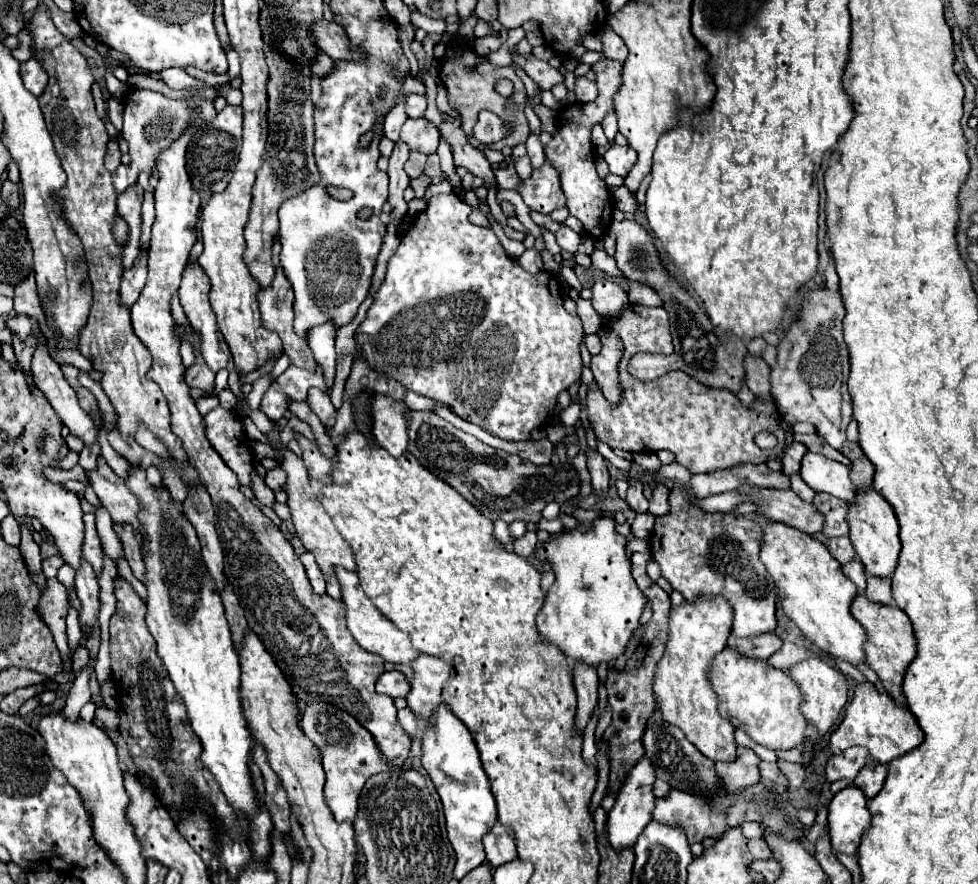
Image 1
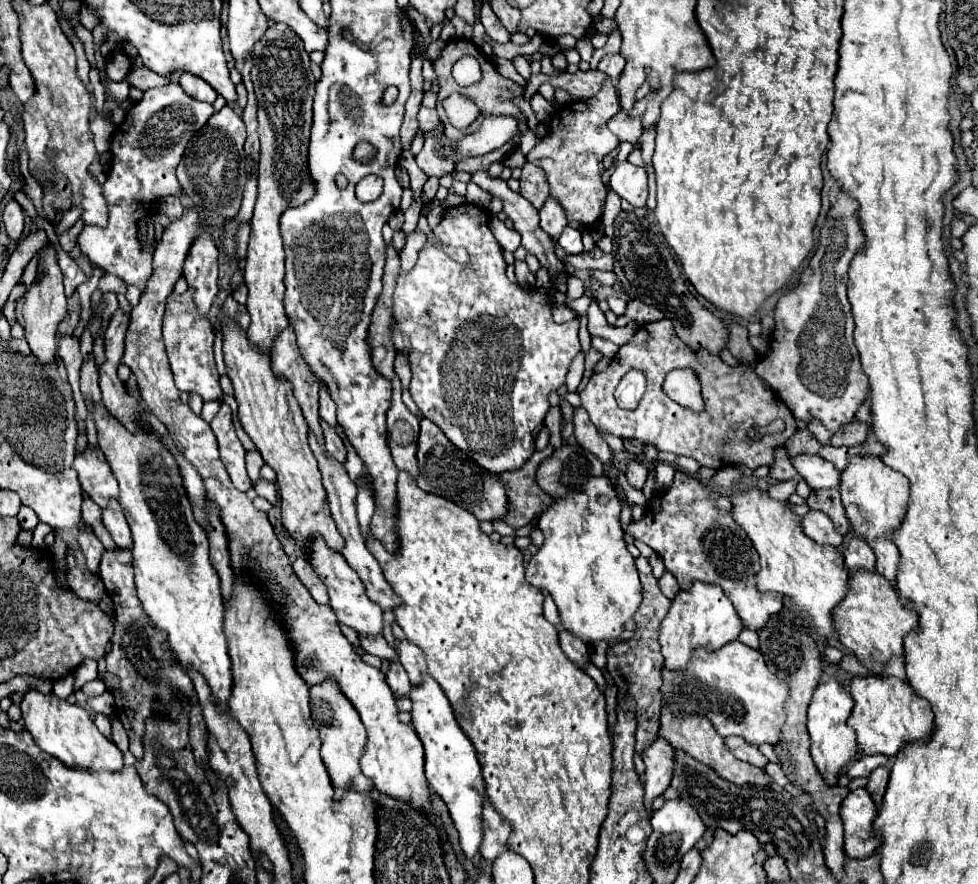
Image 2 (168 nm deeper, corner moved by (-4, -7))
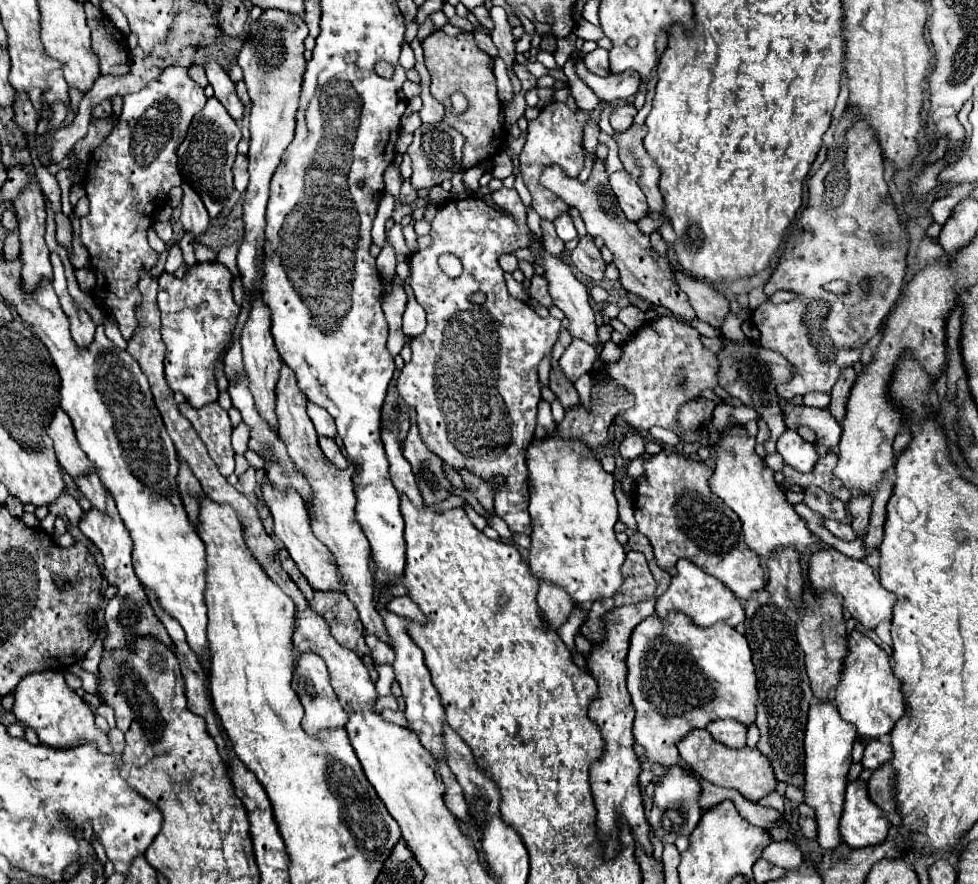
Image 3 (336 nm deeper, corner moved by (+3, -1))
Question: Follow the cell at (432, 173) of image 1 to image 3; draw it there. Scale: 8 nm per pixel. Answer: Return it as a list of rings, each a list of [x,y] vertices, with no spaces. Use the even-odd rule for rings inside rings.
[[[403,180],[401,192],[399,192],[399,202],[403,202],[403,204],[411,204],[415,198],[417,198],[417,190],[411,186],[409,180]]]

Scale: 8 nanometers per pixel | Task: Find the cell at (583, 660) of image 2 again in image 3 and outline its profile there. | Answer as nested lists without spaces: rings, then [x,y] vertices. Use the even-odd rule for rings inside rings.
[[[545,580],[539,586],[537,604],[543,610],[547,622],[557,630],[573,610],[573,602],[569,596],[565,596],[565,588],[557,588],[557,584],[545,584]]]

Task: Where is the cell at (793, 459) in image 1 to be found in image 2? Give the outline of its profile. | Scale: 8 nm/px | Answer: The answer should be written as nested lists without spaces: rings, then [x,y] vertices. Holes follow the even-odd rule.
[[[804,428],[804,430],[798,430],[786,444],[786,450],[788,450],[788,456],[794,458],[794,456],[800,456],[800,454],[816,454],[820,448],[818,440],[812,438],[812,434]]]

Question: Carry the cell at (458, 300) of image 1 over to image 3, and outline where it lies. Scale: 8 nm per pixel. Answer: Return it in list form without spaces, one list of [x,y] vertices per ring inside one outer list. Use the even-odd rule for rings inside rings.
[[[501,188],[501,190],[497,190],[495,196],[493,196],[493,200],[495,200],[495,204],[507,208],[511,216],[505,216],[505,214],[495,212],[495,210],[493,210],[485,200],[481,200],[481,198],[467,198],[467,200],[455,200],[455,202],[451,200],[451,202],[447,202],[445,206],[441,206],[441,208],[437,210],[435,218],[431,220],[431,222],[433,222],[433,246],[429,246],[429,248],[425,248],[425,250],[417,250],[417,252],[411,256],[411,282],[409,282],[409,284],[411,284],[411,288],[413,288],[413,292],[415,292],[417,302],[419,302],[419,304],[425,308],[425,312],[427,312],[427,328],[425,328],[423,334],[419,334],[417,338],[413,338],[413,344],[411,344],[411,348],[413,348],[413,360],[403,366],[401,376],[399,376],[399,380],[397,380],[397,390],[399,390],[399,396],[401,396],[409,406],[415,406],[415,410],[417,410],[417,428],[419,428],[419,432],[421,432],[421,440],[425,440],[425,446],[427,446],[431,452],[435,452],[445,464],[449,464],[449,466],[453,466],[453,468],[465,468],[465,470],[473,472],[475,476],[479,476],[479,478],[483,478],[483,480],[493,480],[495,476],[503,476],[503,478],[505,478],[505,484],[493,490],[493,492],[495,492],[495,494],[493,494],[493,500],[495,500],[495,504],[493,504],[495,514],[499,514],[499,516],[507,522],[507,526],[509,526],[511,532],[529,534],[529,532],[531,532],[531,518],[529,518],[529,510],[527,510],[527,506],[529,506],[527,466],[525,466],[523,462],[525,462],[527,446],[531,444],[531,440],[533,440],[533,436],[535,436],[537,404],[539,404],[539,400],[541,400],[537,364],[543,360],[545,354],[551,352],[553,344],[557,342],[559,330],[561,330],[561,322],[555,320],[555,318],[551,318],[551,316],[547,316],[547,318],[537,316],[535,310],[531,310],[525,302],[513,298],[513,296],[507,292],[505,278],[503,278],[503,270],[501,270],[501,266],[499,266],[499,256],[501,256],[501,254],[511,254],[511,252],[515,252],[515,250],[519,250],[519,248],[527,248],[527,246],[529,246],[527,208],[523,206],[523,202],[521,202],[521,198],[519,198],[519,194],[517,194],[515,188],[511,188],[511,190],[509,190],[509,188]],[[443,252],[451,252],[451,254],[455,254],[455,256],[461,260],[463,272],[461,272],[459,278],[449,278],[449,276],[439,268],[437,258],[439,258],[439,254],[443,254]],[[477,290],[479,290],[479,292],[485,292],[485,296],[487,296],[485,304],[481,304],[481,306],[473,306],[473,304],[467,300],[467,296],[473,294],[473,292],[477,292]]]

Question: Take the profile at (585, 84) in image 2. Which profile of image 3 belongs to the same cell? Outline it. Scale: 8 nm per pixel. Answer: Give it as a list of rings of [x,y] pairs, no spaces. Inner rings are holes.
[[[579,62],[575,66],[575,72],[579,74],[579,78],[595,92],[597,98],[607,100],[607,102],[615,102],[615,100],[625,100],[629,96],[633,96],[639,90],[641,84],[641,76],[637,76],[635,72],[621,72],[621,76],[617,74],[609,74],[605,78],[599,78],[595,74],[591,74],[583,62]]]

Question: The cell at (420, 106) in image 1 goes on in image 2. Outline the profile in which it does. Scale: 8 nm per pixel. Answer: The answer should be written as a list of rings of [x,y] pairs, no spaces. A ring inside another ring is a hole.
[[[420,108],[420,112],[418,112],[418,122],[420,122],[420,130],[430,132],[430,130],[434,130],[434,128],[440,124],[440,118],[438,118],[438,112],[436,112],[436,110]]]

